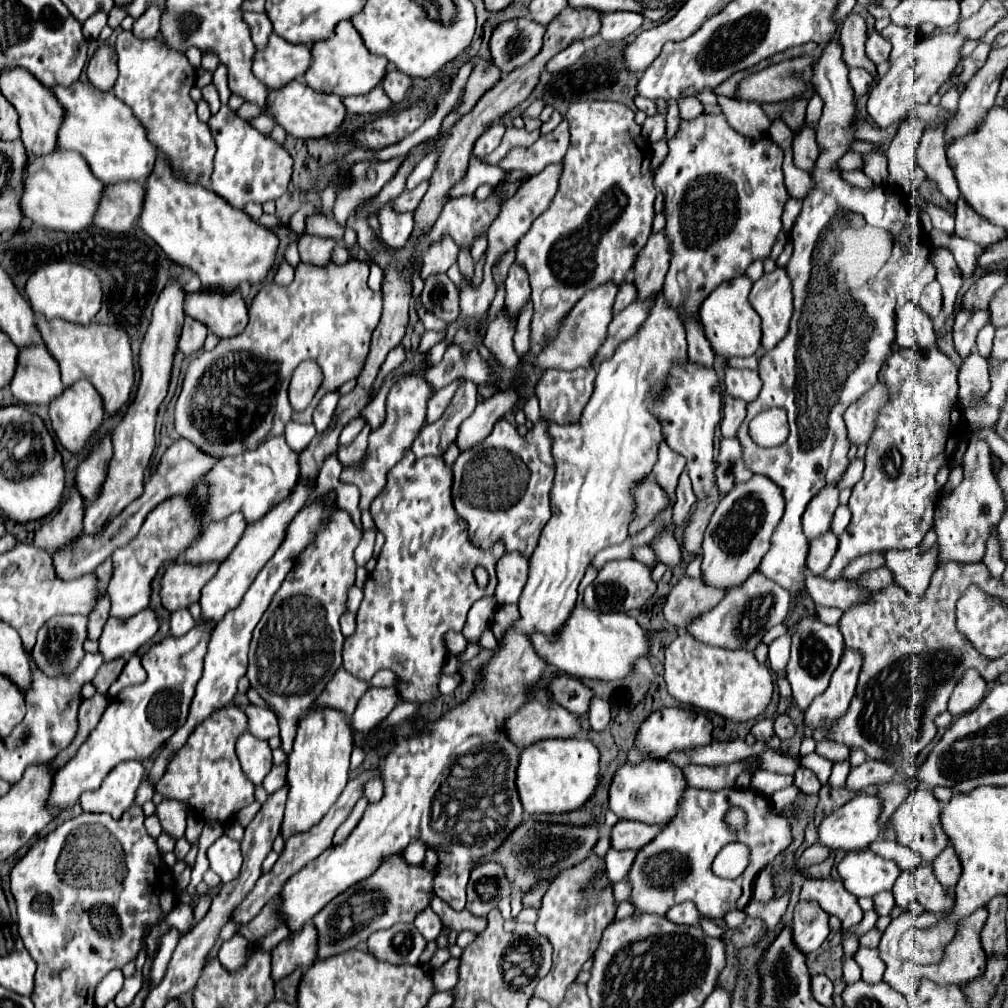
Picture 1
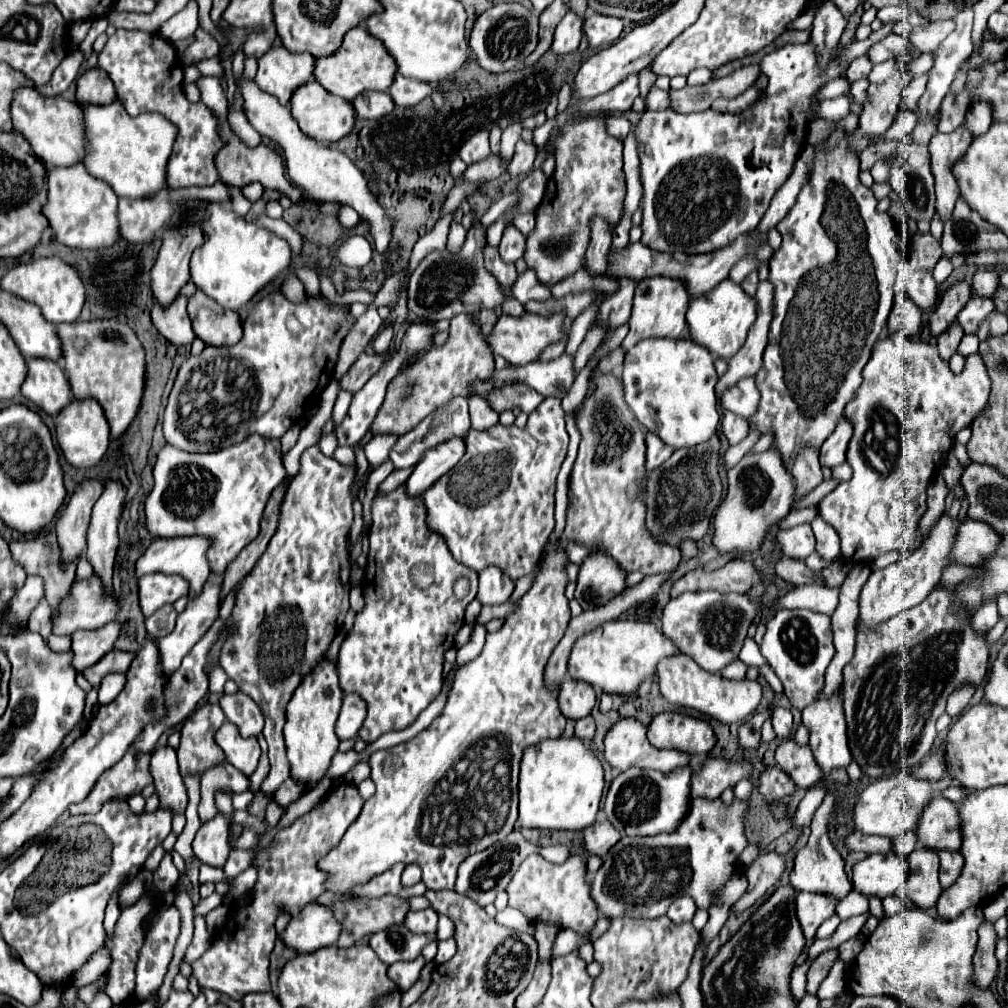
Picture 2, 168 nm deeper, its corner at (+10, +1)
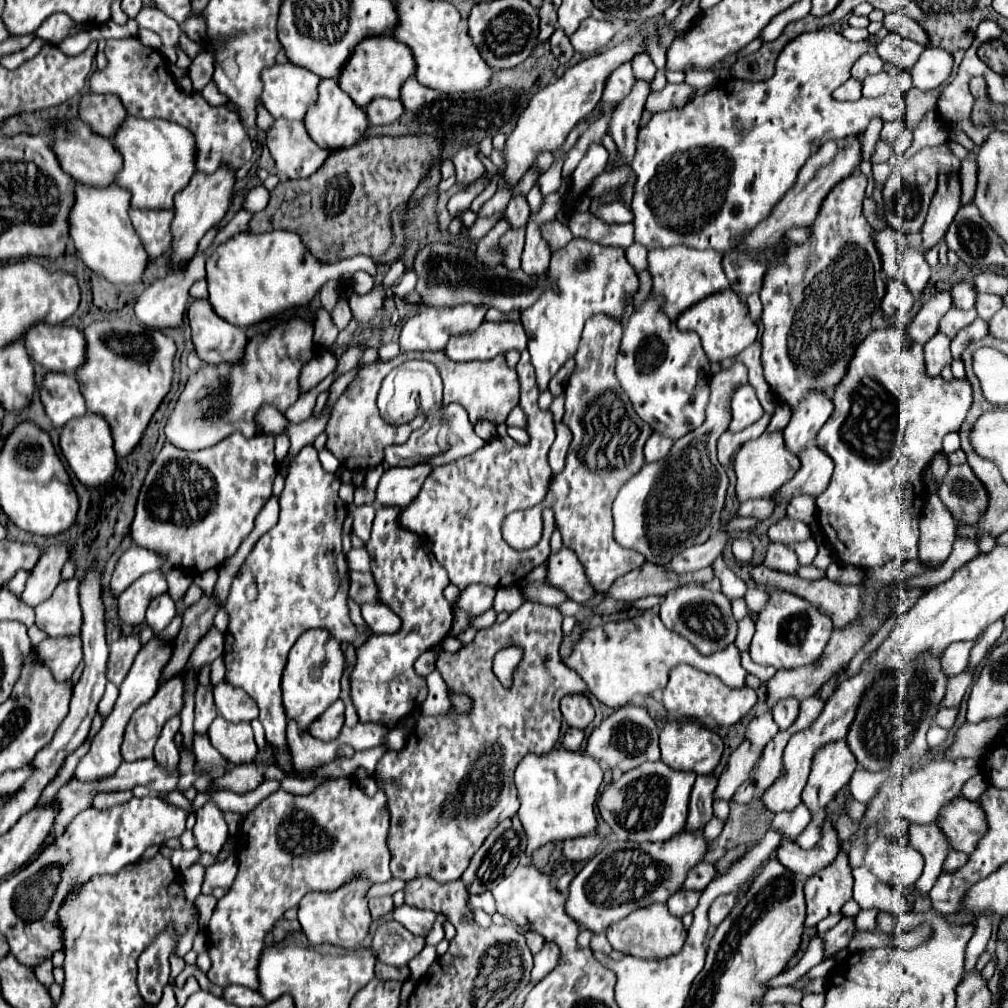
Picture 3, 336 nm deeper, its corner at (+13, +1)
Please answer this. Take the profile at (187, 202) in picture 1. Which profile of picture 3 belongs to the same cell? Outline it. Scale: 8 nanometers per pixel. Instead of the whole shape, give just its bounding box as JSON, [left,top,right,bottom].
[205,230,377,328]

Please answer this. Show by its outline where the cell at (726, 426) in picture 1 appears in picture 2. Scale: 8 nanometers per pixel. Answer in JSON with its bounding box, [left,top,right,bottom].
[722,410,748,446]

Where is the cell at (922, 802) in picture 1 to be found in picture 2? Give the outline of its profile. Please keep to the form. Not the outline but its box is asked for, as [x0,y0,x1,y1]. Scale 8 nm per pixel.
[918,798,962,850]

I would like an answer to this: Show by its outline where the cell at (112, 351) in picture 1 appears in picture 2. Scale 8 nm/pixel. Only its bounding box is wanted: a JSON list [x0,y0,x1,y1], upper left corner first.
[58,318,146,438]

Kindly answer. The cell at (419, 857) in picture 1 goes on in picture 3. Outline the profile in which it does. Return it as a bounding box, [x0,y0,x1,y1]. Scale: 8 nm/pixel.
[207,776,391,990]

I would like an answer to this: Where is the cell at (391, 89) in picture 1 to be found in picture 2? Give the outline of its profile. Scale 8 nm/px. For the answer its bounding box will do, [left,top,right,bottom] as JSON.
[390,74,432,106]

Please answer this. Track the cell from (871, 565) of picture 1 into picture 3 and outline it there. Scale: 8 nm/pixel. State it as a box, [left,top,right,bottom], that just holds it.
[795,538,817,566]

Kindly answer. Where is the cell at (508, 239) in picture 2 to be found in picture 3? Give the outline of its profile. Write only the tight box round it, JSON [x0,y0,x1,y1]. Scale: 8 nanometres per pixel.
[505,196,529,230]

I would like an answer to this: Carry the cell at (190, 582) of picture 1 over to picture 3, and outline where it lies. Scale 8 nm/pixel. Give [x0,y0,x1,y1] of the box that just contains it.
[119,572,169,626]

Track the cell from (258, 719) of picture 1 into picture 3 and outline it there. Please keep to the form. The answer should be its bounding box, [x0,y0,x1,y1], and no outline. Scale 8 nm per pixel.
[213,682,259,724]

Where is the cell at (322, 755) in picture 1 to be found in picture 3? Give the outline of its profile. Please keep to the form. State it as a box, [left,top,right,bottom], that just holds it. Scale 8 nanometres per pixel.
[283,630,345,732]

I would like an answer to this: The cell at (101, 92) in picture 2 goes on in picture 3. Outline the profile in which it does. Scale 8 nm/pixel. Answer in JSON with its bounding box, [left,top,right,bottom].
[79,94,127,138]

